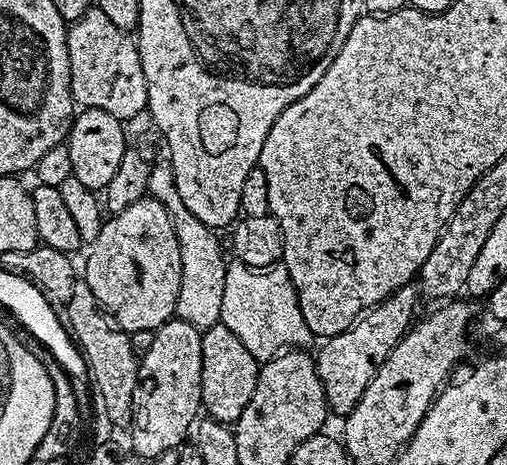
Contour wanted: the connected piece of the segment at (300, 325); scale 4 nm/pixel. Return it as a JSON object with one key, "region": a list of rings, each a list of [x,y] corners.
{"region":[[[232,262],[224,270],[225,285],[222,293],[220,323],[235,334],[238,342],[254,354],[258,362],[273,360],[289,350],[304,350],[314,340],[306,318],[302,318],[302,306],[287,268],[275,266],[263,271]]]}

